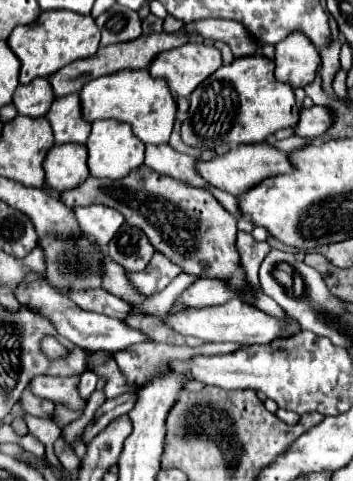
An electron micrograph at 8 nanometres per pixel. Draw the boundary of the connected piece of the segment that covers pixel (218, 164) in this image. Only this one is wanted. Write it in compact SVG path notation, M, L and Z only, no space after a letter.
M268 143L238 145L238 147L230 149L224 155L212 157L210 161L202 161L202 159L196 161L196 171L206 183L210 183L212 187L216 187L220 191L232 193L232 195L240 195L240 193L244 193L244 189L250 189L252 185L256 185L256 183L260 183L268 177L288 173L288 169L292 169L292 165L288 161L288 155L270 147Z

